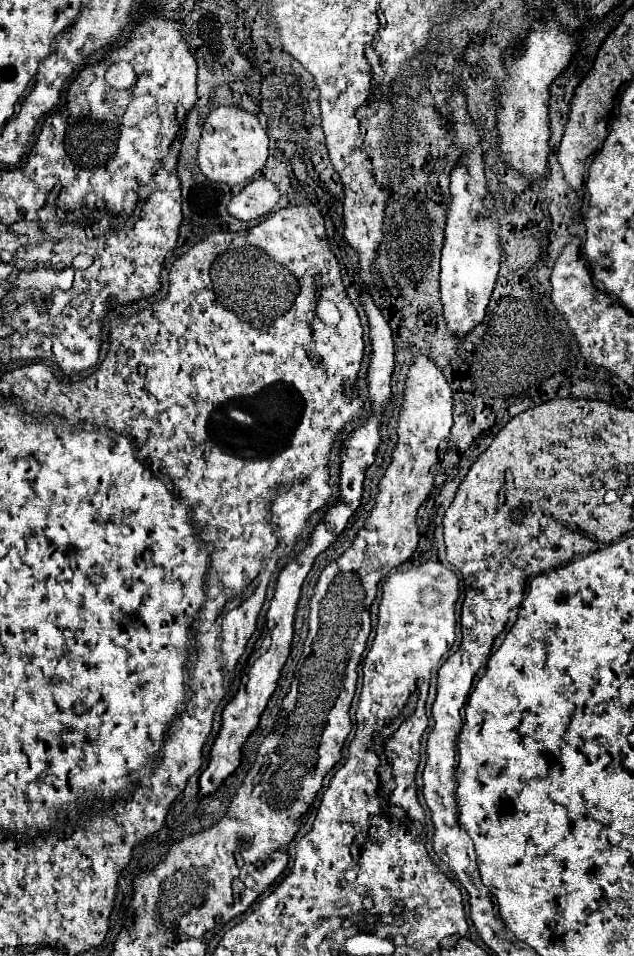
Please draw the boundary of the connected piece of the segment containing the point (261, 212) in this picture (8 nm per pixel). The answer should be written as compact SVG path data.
M254 179L236 197L232 197L228 211L240 221L252 221L268 215L278 201L280 191L272 181Z

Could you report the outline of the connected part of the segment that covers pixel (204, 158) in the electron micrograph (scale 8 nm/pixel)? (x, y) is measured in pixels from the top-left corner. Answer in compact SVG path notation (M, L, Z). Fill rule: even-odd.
M218 107L214 109L204 125L202 139L198 145L200 171L214 183L238 185L254 177L268 159L268 135L260 125L258 117L240 107Z

